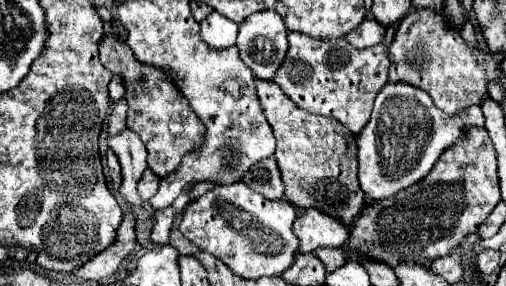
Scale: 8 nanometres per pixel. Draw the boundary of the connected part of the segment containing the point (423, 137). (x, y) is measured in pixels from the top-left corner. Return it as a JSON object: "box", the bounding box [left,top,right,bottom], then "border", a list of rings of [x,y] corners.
{"box":[357,83,485,201],"border":[[[387,83],[377,93],[371,119],[357,133],[359,185],[363,193],[377,201],[419,183],[429,175],[445,149],[467,137],[469,127],[485,127],[481,107],[469,109],[465,115],[445,115],[425,91],[407,83]]]}

